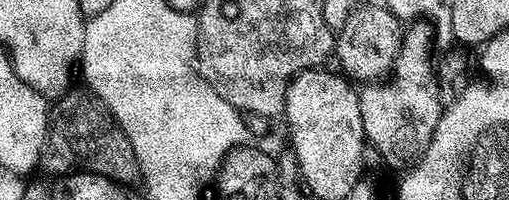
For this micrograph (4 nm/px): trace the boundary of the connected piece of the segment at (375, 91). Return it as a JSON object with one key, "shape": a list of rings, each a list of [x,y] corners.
{"shape":[[[415,20],[403,32],[402,46],[392,72],[381,83],[363,84],[358,95],[367,142],[380,151],[387,166],[390,164],[397,171],[405,170],[421,157],[436,131],[444,108],[438,93],[436,65],[430,62],[434,33],[425,24],[429,25],[425,20]]]}

